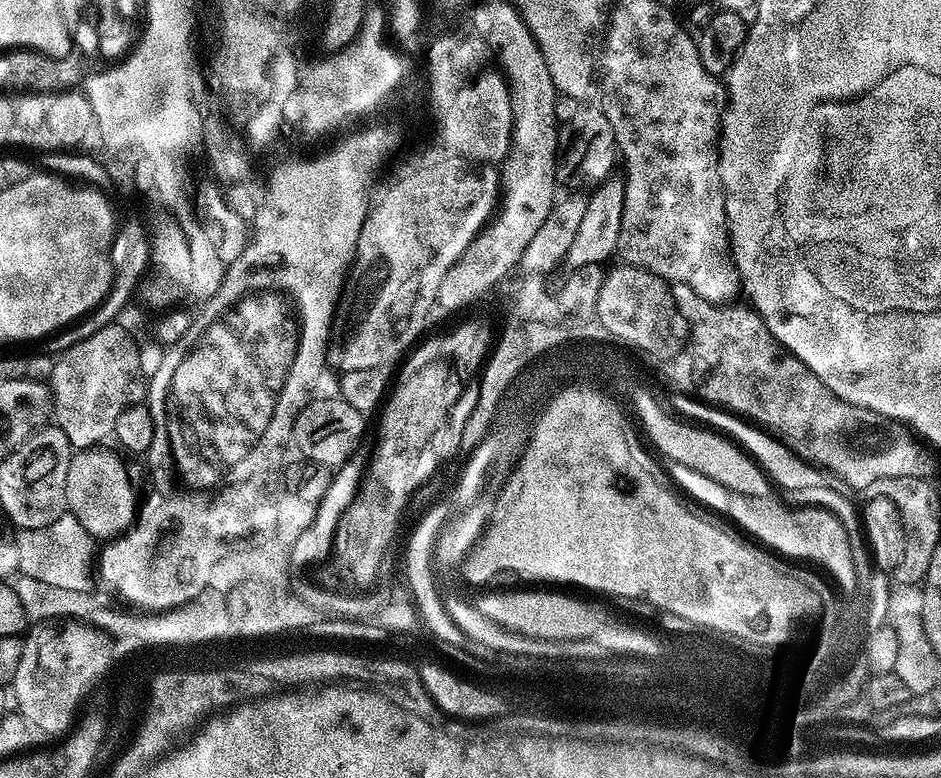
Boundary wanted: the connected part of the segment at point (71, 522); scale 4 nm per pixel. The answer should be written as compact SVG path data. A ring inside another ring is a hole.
M65 512L50 526L40 528L21 528L14 538L17 554L20 555L19 573L23 577L35 578L50 586L67 590L87 592L91 587L90 572L83 563L82 556L90 552L91 539L84 535L81 523L72 513Z

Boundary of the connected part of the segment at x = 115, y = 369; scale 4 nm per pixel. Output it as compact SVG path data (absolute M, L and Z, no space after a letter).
M112 323L96 334L78 341L55 357L50 387L55 427L66 434L73 449L94 448L113 435L118 414L135 404L145 403L148 380L139 365L136 342Z

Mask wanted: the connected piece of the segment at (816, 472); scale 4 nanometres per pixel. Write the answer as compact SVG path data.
M673 393L671 409L678 413L681 417L696 421L697 423L709 426L711 429L726 435L732 439L742 450L746 451L758 463L760 468L766 472L768 478L778 487L782 486L783 491L800 491L804 488L820 489L825 488L832 492L838 493L845 500L851 499L856 490L850 487L845 479L838 478L833 472L825 472L823 469L817 468L808 461L796 456L793 452L785 447L782 454L778 454L776 445L780 442L775 437L771 437L763 429L752 425L749 421L742 419L735 413L726 412L723 409L713 408L701 401L688 397L684 393Z

